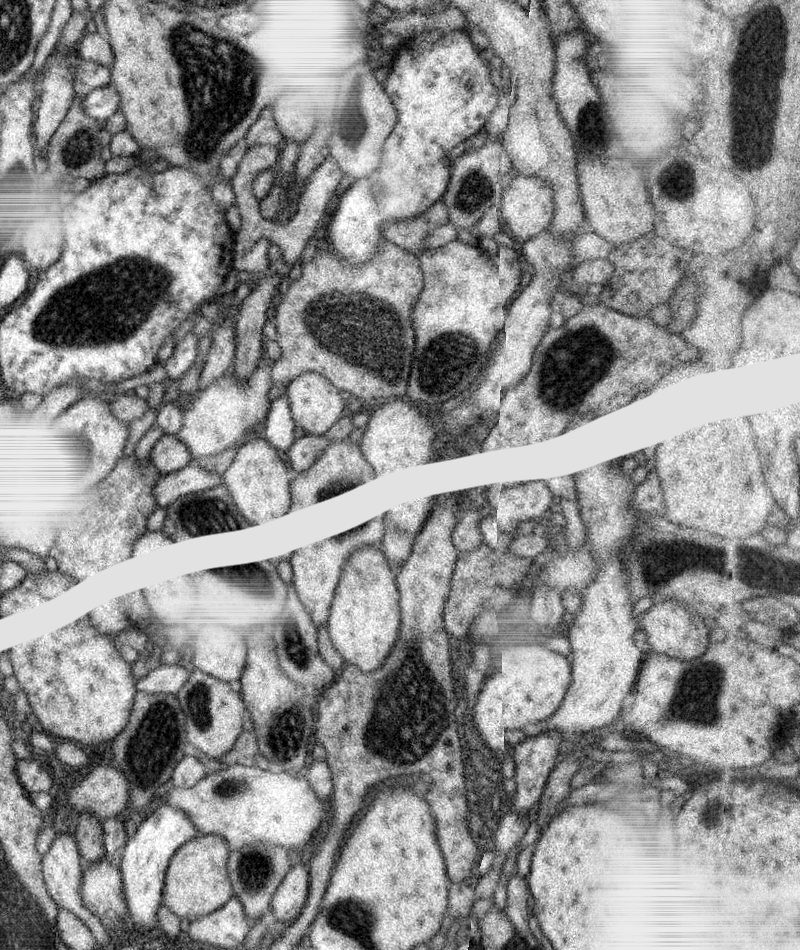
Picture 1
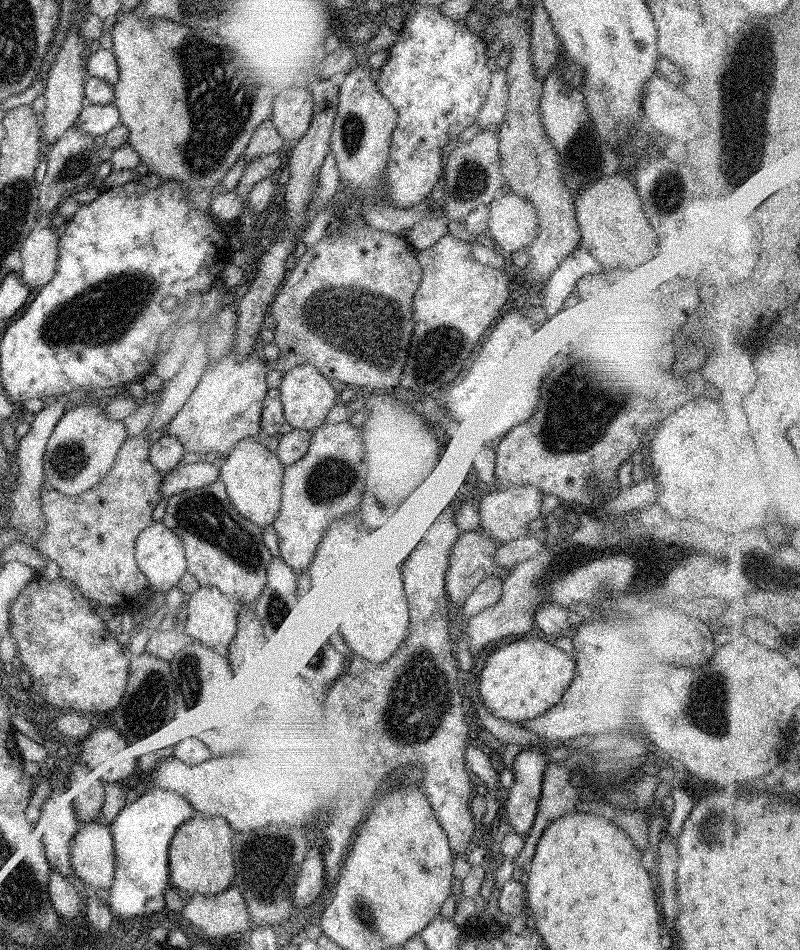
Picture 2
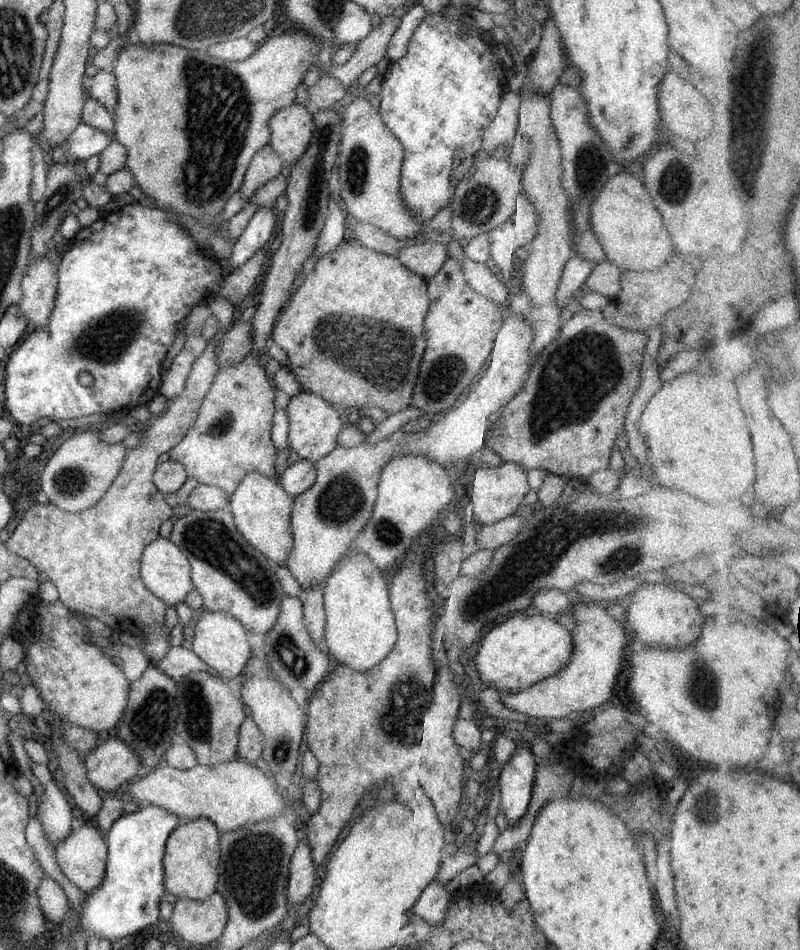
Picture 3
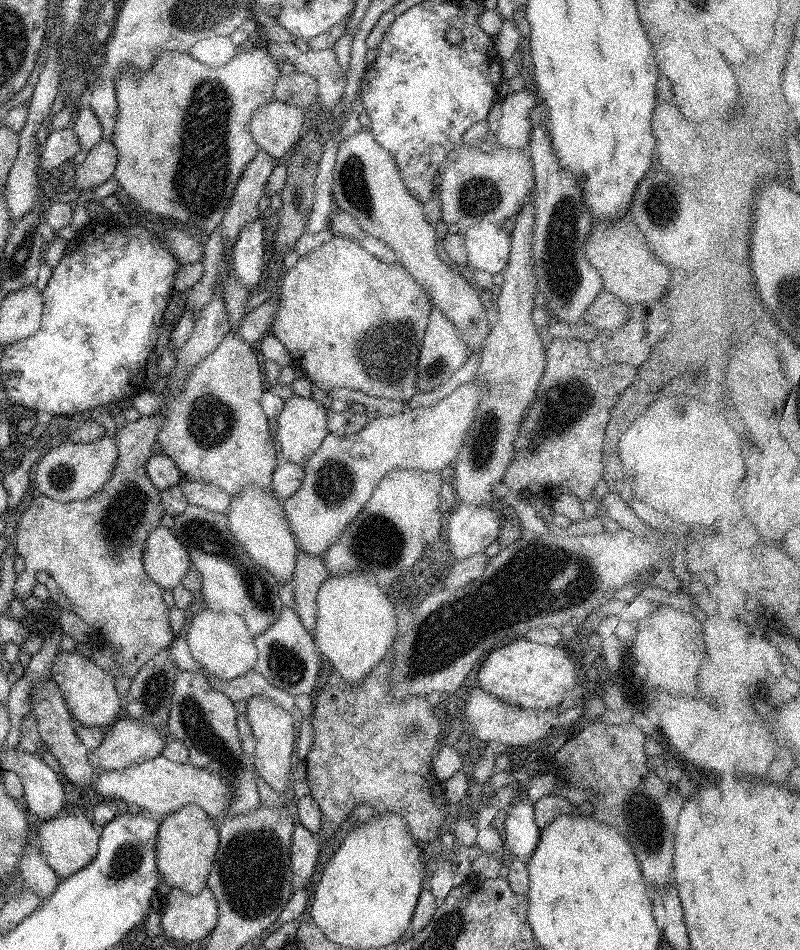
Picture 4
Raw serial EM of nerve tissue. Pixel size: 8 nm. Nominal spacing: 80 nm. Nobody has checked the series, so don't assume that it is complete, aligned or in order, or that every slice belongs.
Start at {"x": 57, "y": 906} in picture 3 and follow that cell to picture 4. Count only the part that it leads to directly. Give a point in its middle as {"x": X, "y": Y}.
{"x": 38, "y": 876}

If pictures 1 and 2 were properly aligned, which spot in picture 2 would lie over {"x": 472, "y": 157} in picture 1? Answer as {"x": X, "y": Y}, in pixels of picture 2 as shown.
{"x": 468, "y": 151}

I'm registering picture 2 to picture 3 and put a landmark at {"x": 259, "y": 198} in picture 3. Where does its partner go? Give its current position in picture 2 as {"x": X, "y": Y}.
{"x": 256, "y": 178}

